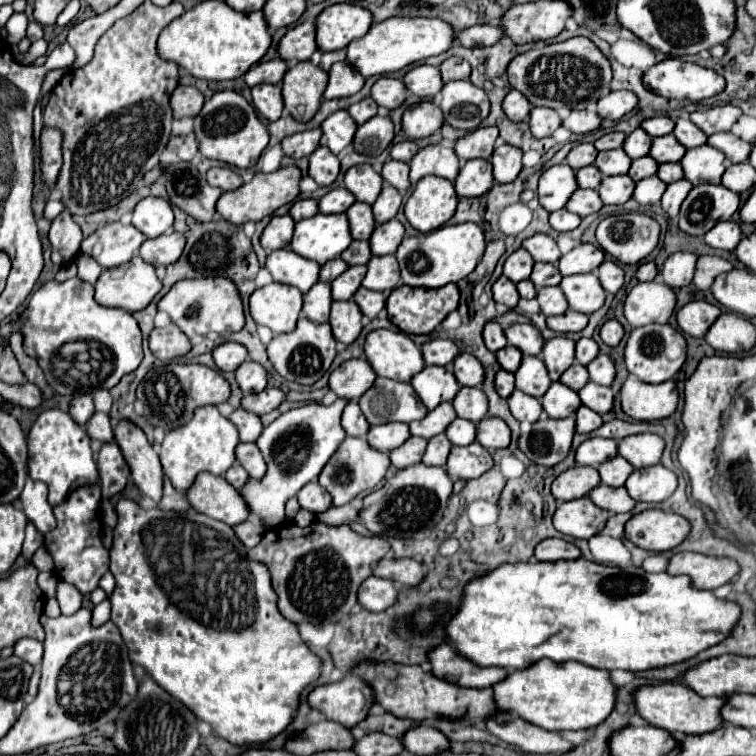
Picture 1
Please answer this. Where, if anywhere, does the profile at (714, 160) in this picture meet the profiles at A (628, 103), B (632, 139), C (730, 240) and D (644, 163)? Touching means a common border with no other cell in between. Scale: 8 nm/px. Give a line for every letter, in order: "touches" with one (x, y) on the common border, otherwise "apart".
A: apart
B: apart
C: apart
D: apart

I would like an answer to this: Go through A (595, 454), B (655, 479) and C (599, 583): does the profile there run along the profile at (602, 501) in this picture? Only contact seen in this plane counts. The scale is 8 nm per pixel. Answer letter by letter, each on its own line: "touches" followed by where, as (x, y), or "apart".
A: apart
B: touches (629, 494)
C: apart

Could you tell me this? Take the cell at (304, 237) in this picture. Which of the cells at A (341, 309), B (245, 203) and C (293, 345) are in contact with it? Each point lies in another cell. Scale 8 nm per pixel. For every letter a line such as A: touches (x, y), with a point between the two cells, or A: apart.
A: apart
B: apart
C: apart

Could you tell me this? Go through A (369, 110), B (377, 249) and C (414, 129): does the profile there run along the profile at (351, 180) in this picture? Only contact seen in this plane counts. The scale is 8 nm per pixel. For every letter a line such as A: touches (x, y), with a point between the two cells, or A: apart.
A: apart
B: apart
C: apart

